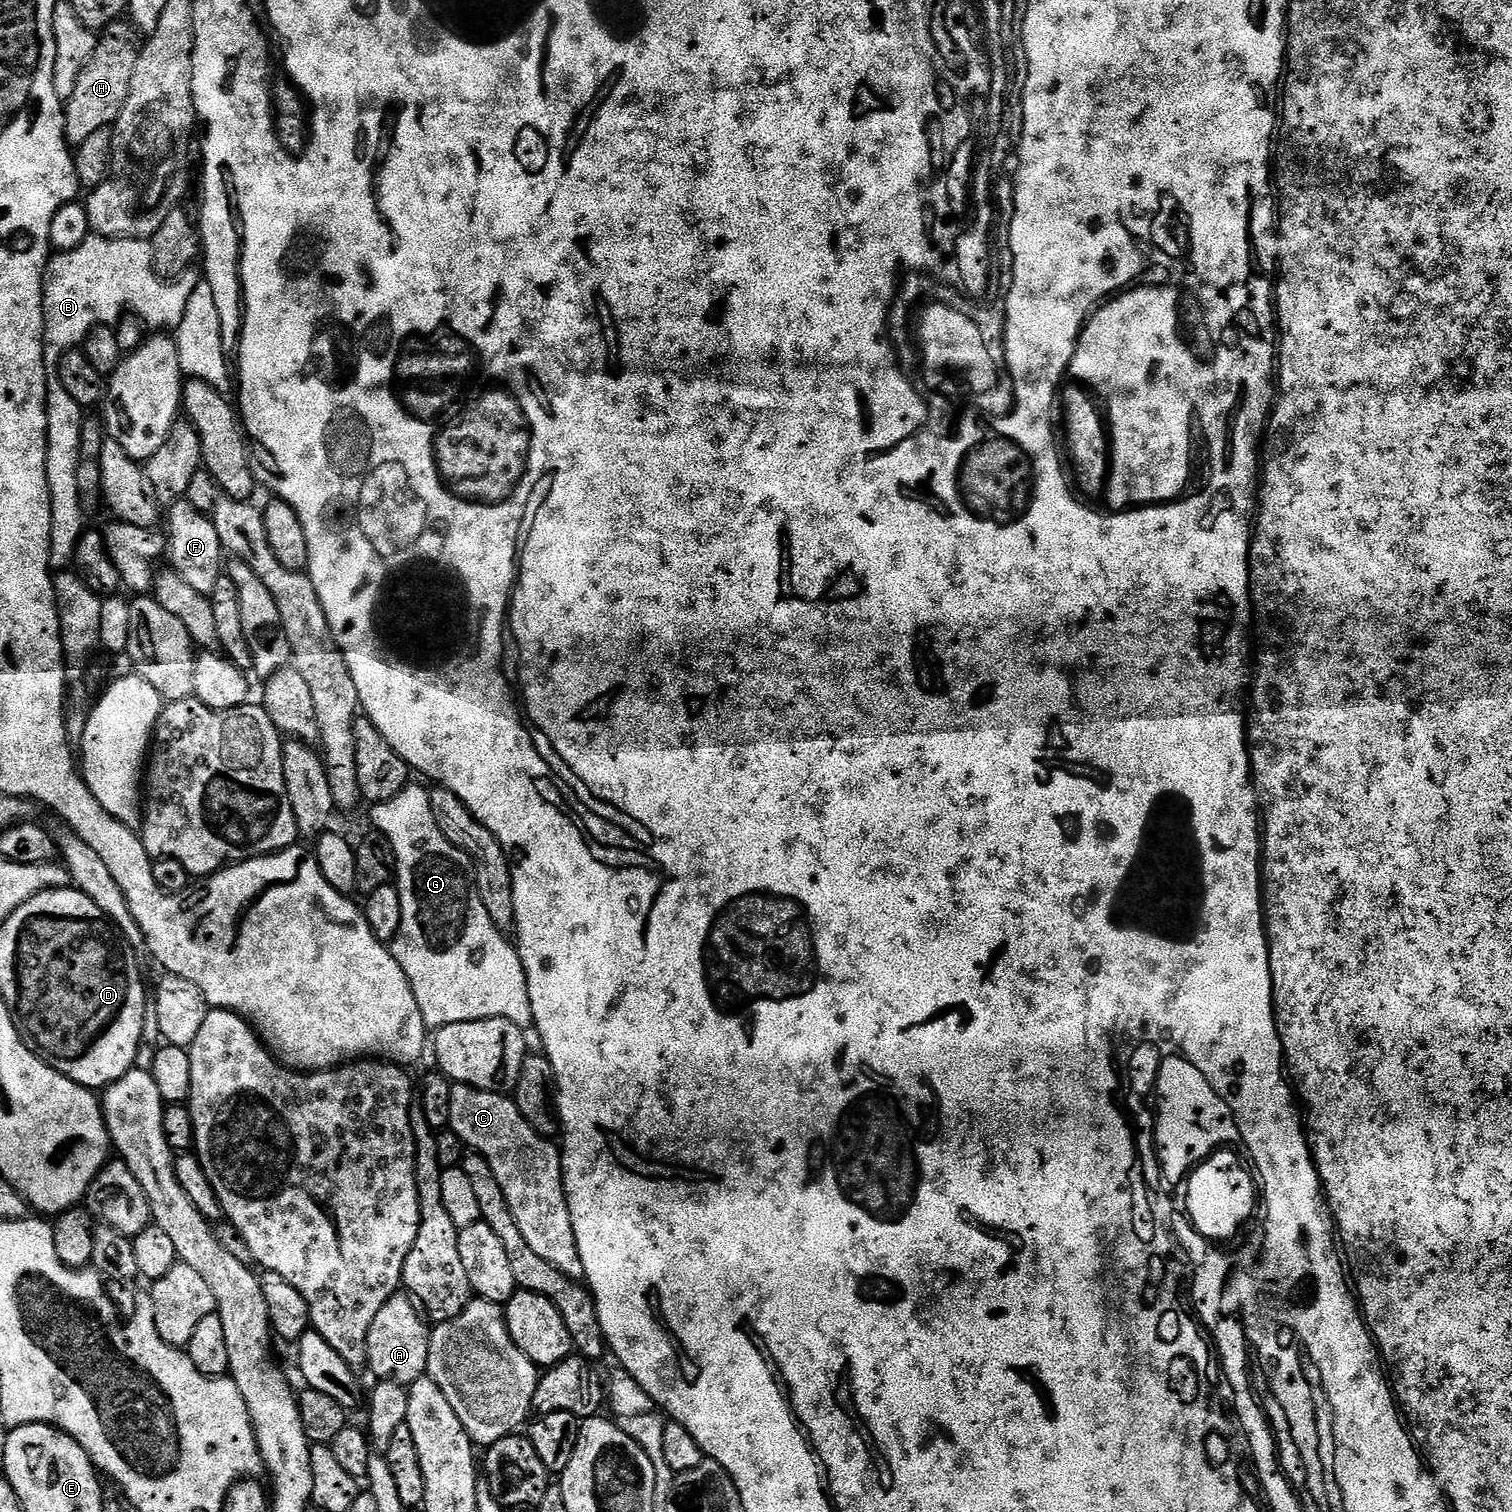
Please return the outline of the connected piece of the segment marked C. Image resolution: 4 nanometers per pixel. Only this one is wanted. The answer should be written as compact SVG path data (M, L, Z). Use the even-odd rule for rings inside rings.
M453 1083L450 1094L450 1128L456 1133L461 1145L468 1144L473 1153L488 1159L490 1170L494 1170L494 1178L498 1178L498 1186L502 1186L502 1194L506 1194L508 1209L516 1219L522 1238L526 1238L526 1246L566 1276L583 1277L584 1267L578 1254L578 1242L574 1238L574 1226L570 1218L568 1195L564 1192L564 1161L559 1147L552 1145L551 1139L538 1135L522 1118L515 1099L511 1095L500 1096L499 1091L487 1092L472 1088L469 1084Z

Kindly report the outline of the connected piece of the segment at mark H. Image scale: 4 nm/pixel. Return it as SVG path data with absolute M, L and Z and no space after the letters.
M117 22L103 29L96 41L96 49L78 74L74 94L63 105L64 138L69 145L79 146L94 134L94 130L102 130L115 125L120 117L122 106L126 106L126 98L130 94L130 78L134 78L134 66L138 55L138 44L132 41L134 32L127 23Z

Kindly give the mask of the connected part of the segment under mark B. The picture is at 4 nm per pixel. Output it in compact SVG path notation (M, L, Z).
M89 234L79 246L68 251L57 251L44 270L44 365L47 368L47 432L48 453L46 454L46 478L50 486L52 503L52 529L50 530L49 565L59 570L73 563L76 544L86 531L86 513L79 504L77 471L79 462L79 439L82 435L84 410L74 402L60 382L60 358L68 352L79 349L90 330L101 326L115 326L125 313L134 314L135 319L152 330L172 330L182 322L186 312L187 299L194 293L198 281L195 271L189 270L183 276L165 282L152 269L152 245L148 240L133 240L132 256L112 257L113 241L106 236Z

